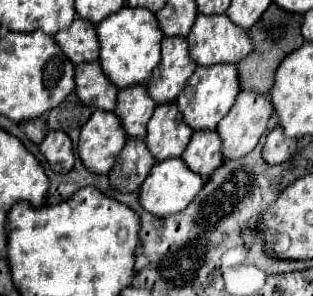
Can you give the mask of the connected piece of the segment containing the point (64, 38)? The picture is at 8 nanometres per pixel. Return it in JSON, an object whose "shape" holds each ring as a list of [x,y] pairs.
{"shape":[[[74,18],[74,22],[66,30],[60,30],[54,40],[62,46],[72,64],[94,62],[98,60],[98,38],[94,38],[94,30],[96,26],[92,22]]]}

